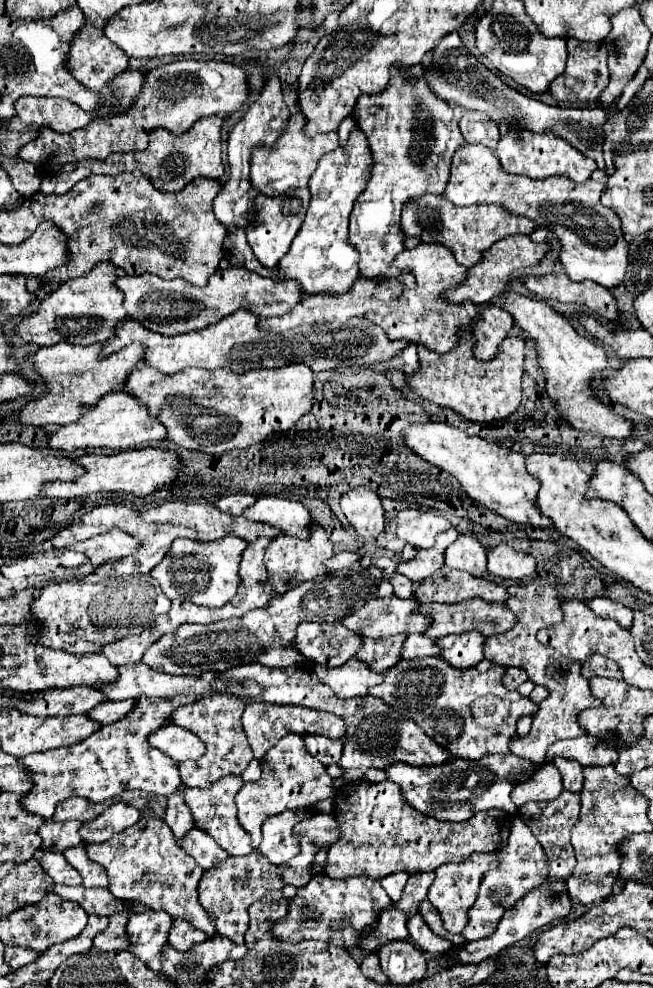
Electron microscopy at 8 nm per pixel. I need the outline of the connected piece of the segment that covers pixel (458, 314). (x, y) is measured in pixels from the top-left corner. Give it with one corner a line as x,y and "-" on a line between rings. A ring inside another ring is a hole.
421,243
411,251
401,251
395,257
393,265
399,271
409,269
413,273
417,293
401,295
397,305
391,307
391,311
387,311
387,317
371,317
371,323
379,325
391,341
405,339
411,343
425,345
437,353
447,353
457,343
457,327
465,325
469,331
471,315
465,307
447,305
445,301
441,301
441,291
459,285
467,277
467,267
455,263
455,257
447,247
435,243

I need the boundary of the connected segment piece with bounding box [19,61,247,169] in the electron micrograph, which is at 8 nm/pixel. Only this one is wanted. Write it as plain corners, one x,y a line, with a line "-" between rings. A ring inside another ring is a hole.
175,61
147,71
139,99
131,103
131,111
111,115
111,119
95,119
87,127
59,135
49,127
39,131
37,139
27,143
19,157
37,169
73,163
79,159
105,159
111,153
143,151
149,131
161,127
175,135
193,127
195,121
209,115
229,115
237,111
247,99
247,75
241,67
217,61

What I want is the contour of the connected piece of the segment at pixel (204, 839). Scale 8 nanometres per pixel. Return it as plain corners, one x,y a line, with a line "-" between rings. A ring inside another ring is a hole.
193,827
191,831
187,831
187,835
179,841
179,847
187,855
191,855
203,869
209,869
229,857
227,851
223,851
215,843
215,839
211,839
211,835
207,835
207,831
199,831
199,827

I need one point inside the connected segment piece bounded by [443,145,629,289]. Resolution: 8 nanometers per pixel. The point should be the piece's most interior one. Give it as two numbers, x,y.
592,246

